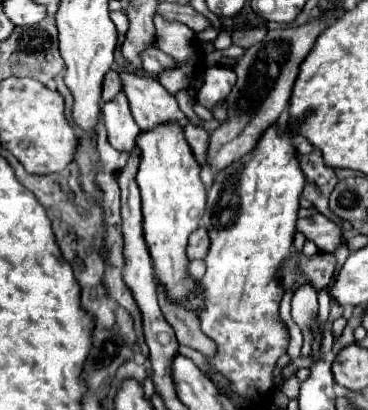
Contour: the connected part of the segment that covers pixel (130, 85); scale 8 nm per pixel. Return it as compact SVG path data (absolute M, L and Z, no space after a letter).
M119 72L119 78L129 100L131 114L141 130L171 120L177 120L181 126L187 124L175 98L159 84L159 80L137 72Z

